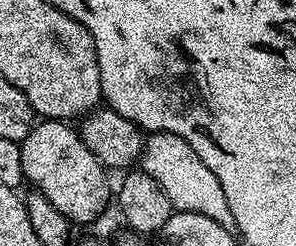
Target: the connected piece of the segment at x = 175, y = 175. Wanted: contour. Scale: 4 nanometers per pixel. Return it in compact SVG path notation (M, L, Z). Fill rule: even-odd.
M151 134L143 144L141 168L149 176L153 176L153 180L157 180L161 188L165 188L165 196L169 196L176 211L200 213L217 221L222 228L235 230L233 212L229 212L229 203L225 200L225 192L221 192L217 176L209 172L205 160L201 160L201 156L197 156L197 152L193 152L193 148L189 148L189 144L181 140L181 136Z

